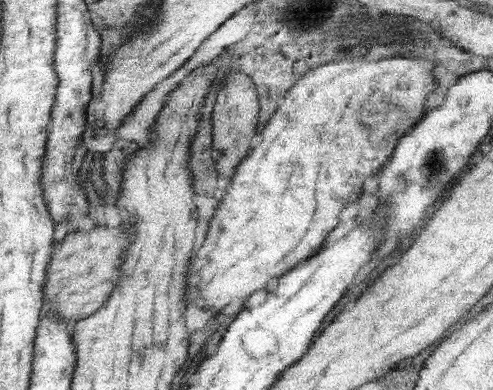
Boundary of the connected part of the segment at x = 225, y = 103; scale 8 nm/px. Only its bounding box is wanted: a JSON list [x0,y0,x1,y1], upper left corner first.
[212,70,262,178]

